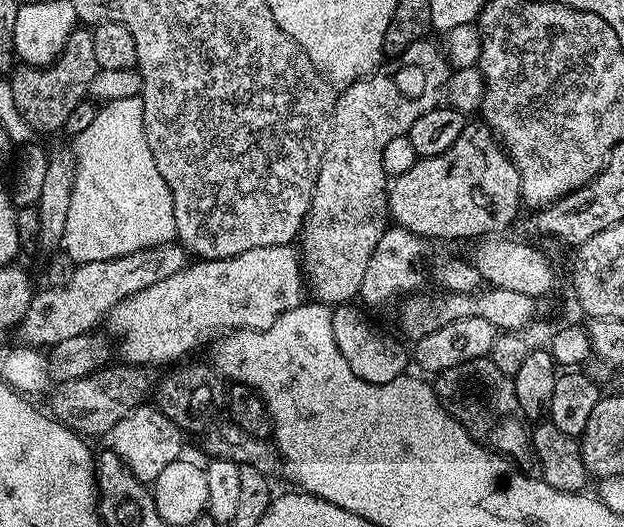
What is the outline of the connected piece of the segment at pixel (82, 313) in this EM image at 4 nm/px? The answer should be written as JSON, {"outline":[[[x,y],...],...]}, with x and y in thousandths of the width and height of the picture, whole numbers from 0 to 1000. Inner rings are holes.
{"outline":[[[287,461],[256,463],[252,471],[229,471],[215,482],[191,486],[181,493],[165,493],[163,497],[138,497],[136,501],[122,501],[115,512],[115,524],[104,539],[75,543],[53,560],[51,571],[45,577],[42,596],[32,602],[29,632],[32,630],[30,651],[38,657],[82,657],[106,649],[106,641],[131,638],[149,628],[154,613],[165,609],[189,573],[285,520],[298,505],[298,478]]]}

